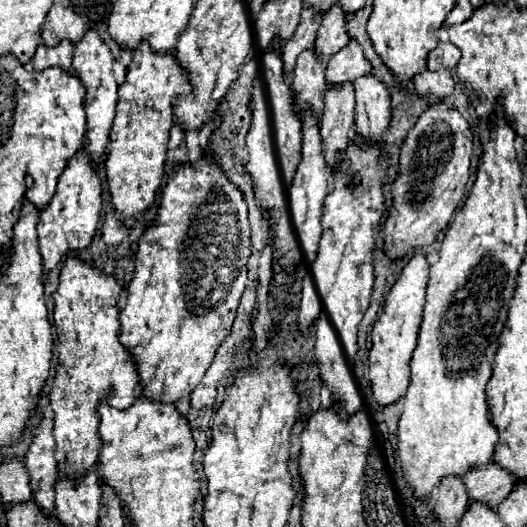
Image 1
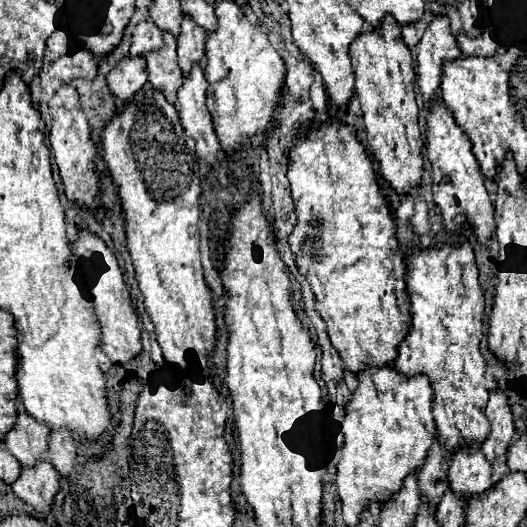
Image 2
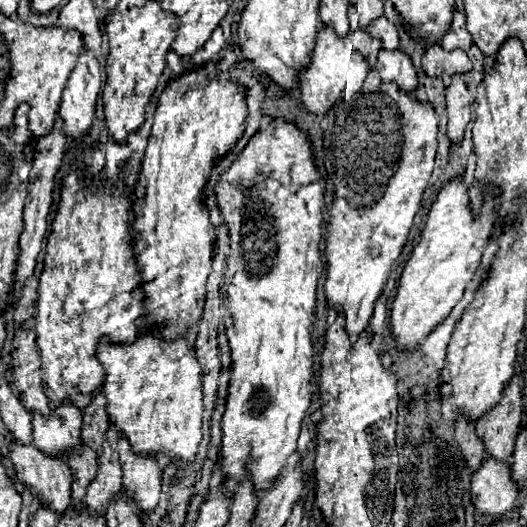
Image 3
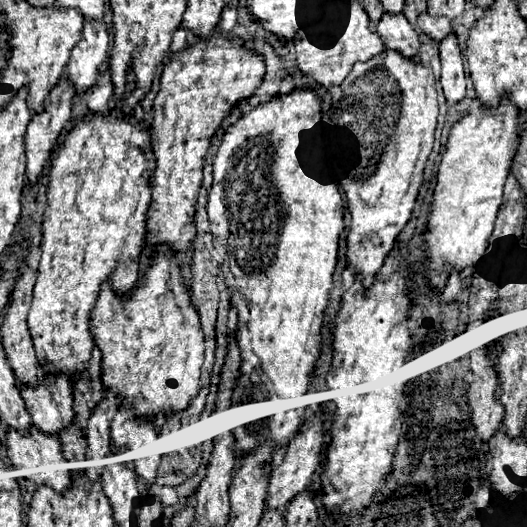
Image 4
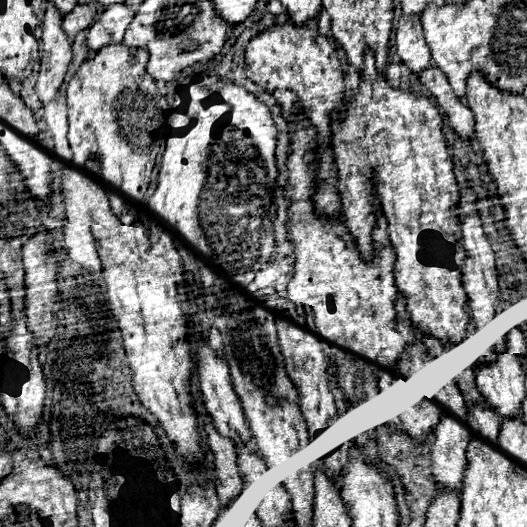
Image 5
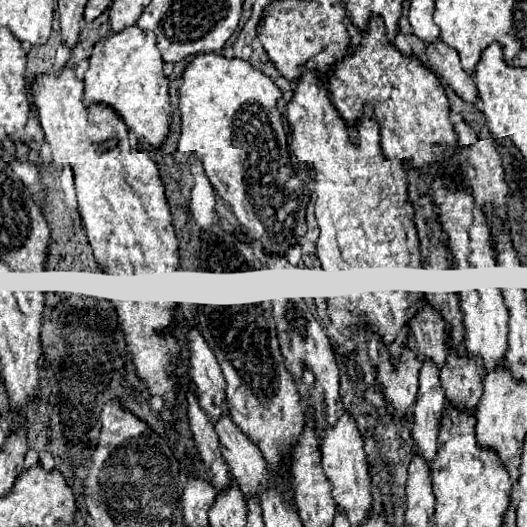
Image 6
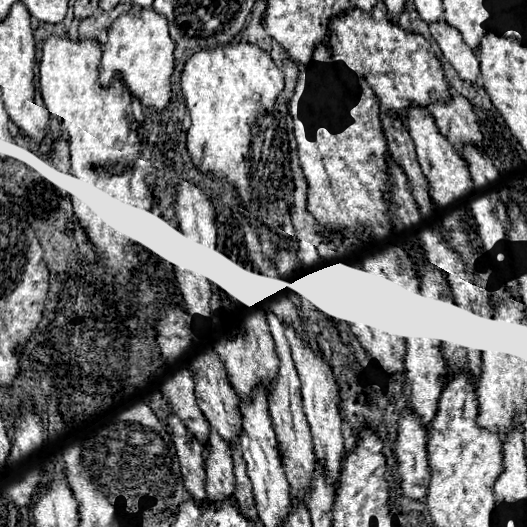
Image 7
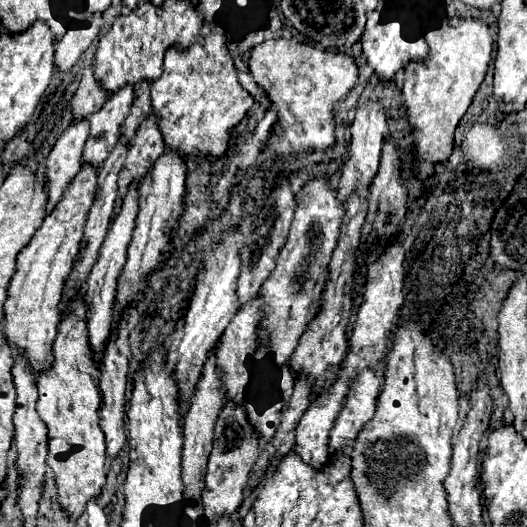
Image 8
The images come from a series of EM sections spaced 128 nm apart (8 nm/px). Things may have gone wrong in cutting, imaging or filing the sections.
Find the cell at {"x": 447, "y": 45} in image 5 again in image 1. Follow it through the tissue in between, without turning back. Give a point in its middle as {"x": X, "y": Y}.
{"x": 20, "y": 124}

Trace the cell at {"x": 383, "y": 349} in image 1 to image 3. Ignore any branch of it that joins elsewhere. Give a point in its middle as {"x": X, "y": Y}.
{"x": 450, "y": 249}

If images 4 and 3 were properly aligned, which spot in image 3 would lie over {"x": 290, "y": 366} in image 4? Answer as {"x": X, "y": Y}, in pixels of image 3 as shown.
{"x": 290, "y": 365}

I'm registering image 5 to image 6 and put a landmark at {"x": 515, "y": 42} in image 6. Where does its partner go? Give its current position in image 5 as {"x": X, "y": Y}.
{"x": 503, "y": 45}

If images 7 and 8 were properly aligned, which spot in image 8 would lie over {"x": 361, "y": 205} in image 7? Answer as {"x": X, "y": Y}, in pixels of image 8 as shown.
{"x": 167, "y": 204}

